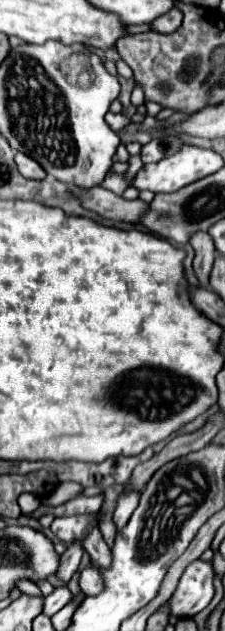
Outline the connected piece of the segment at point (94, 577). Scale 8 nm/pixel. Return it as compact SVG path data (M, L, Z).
M83 569L83 571L81 571L79 585L81 585L81 591L83 591L85 595L97 595L97 593L103 589L101 575L99 575L95 569Z

